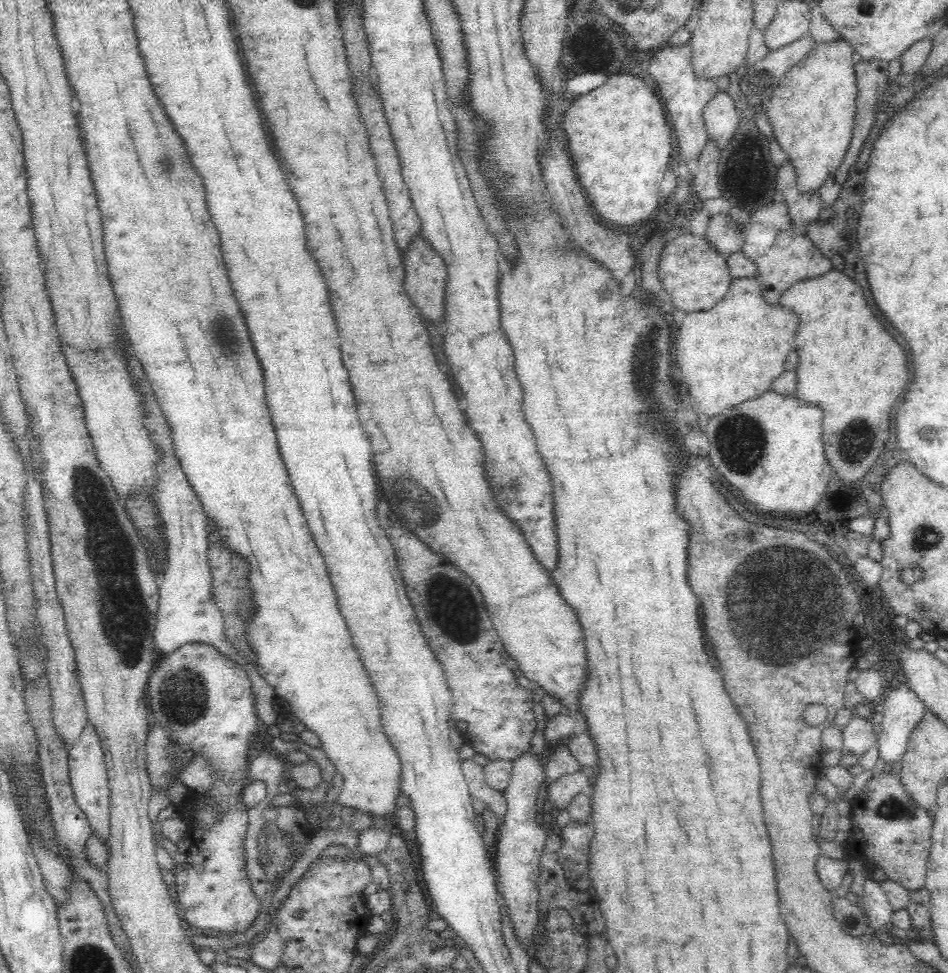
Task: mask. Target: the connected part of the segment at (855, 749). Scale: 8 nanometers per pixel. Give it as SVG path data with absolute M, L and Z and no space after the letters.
M873 713L870 718L853 715L842 730L843 746L839 766L849 769L860 764L861 757L877 742L872 726L878 718Z

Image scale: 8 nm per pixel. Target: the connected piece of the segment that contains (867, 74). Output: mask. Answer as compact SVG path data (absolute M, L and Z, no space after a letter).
M863 60L855 64L858 92L854 128L842 164L834 174L836 182L840 185L848 179L848 171L856 164L861 146L874 124L874 113L878 111L876 104L886 94L885 90L889 84L887 74L889 66L890 62L886 60Z

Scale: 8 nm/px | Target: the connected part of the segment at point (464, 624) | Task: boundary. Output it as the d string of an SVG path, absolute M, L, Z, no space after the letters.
M381 493L376 508L378 523L394 548L406 593L414 607L422 634L426 637L427 646L433 650L434 657L442 665L446 675L453 700L451 718L457 720L463 727L466 742L472 745L478 753L489 758L490 761L483 766L486 784L492 790L503 793L512 774L512 761L520 754L530 752L532 748L530 740L537 729L531 694L516 681L513 671L508 668L505 660L502 660L502 652L505 651L503 640L498 636L498 631L494 628L494 623L482 600L482 594L470 576L463 574L458 568L452 568L453 564L450 562L446 564L442 556L436 556L430 547L420 541L408 528L405 528L404 523L392 511L386 497Z

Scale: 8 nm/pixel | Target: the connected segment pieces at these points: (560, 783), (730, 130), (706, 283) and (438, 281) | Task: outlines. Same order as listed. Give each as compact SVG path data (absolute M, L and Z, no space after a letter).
M582 771L564 774L556 780L547 783L548 808L553 814L556 811L566 809L574 796L587 792L589 777Z
M719 90L717 93L706 104L703 117L707 139L718 141L718 147L722 150L734 136L739 125L739 116L727 91Z
M689 231L667 241L661 252L658 274L674 308L685 313L700 312L713 307L726 296L733 281L726 257L714 251L705 235L693 235Z
M414 235L405 251L401 253L401 259L405 268L403 285L411 302L418 308L424 320L442 326L447 268L440 253L423 235Z

